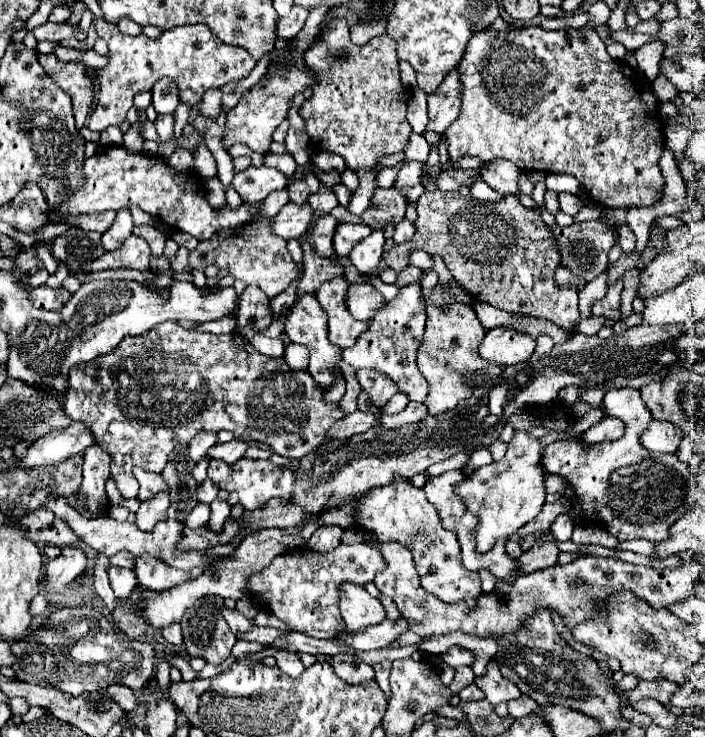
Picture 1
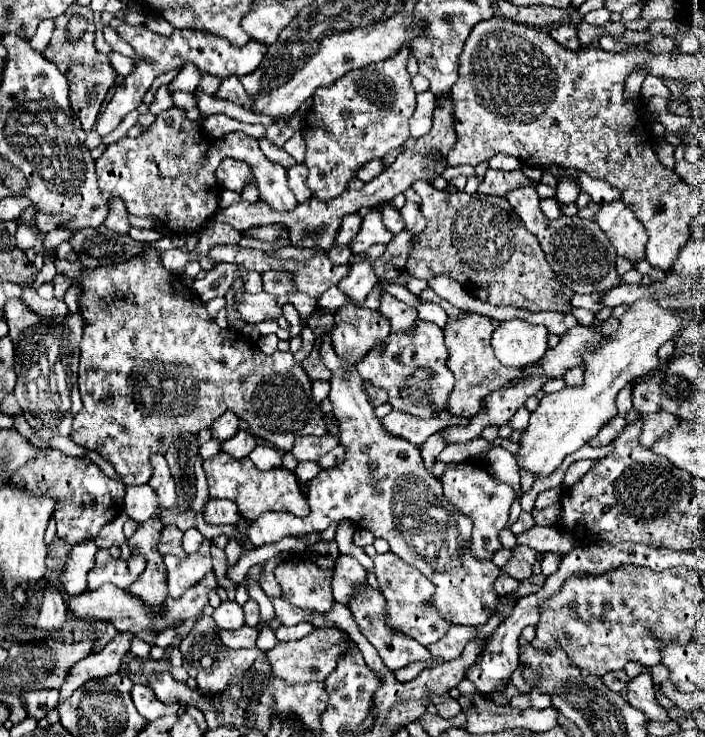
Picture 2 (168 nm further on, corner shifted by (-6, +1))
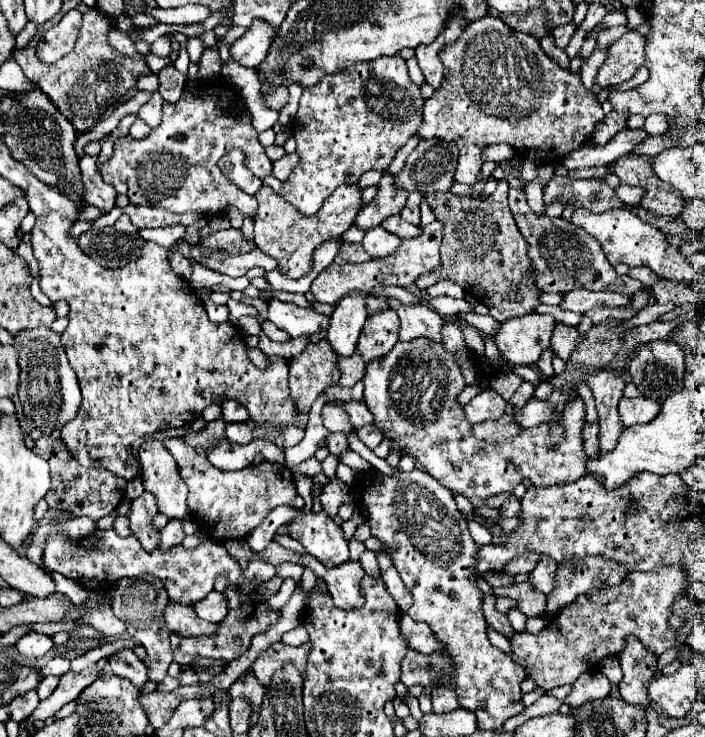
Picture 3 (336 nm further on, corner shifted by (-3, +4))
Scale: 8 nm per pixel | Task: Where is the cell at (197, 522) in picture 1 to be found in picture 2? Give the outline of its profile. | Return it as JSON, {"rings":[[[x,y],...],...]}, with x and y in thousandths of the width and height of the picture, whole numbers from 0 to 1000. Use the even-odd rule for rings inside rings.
{"rings":[[[267,718],[267,720],[261,720],[261,731],[258,731],[258,739],[261,739],[261,748],[264,750],[275,750],[281,742],[284,742],[284,737],[289,734],[289,729],[284,726],[284,720],[281,718]]]}

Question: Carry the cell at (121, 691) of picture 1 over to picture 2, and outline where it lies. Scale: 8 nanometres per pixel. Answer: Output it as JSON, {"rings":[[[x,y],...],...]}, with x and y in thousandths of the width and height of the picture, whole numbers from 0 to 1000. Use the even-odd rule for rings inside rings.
{"rings":[[[193,927],[187,932],[187,948],[190,948],[190,957],[193,957],[196,967],[201,973],[207,973],[210,978],[218,978],[218,976],[224,976],[224,973],[233,970],[233,962],[235,962],[233,954],[224,951],[221,943],[216,940],[216,935],[210,935],[207,929]]]}

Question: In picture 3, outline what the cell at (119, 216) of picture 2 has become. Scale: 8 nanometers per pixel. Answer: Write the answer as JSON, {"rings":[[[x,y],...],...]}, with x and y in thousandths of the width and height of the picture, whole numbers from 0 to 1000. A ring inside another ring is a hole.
{"rings":[[[126,209],[115,214],[115,239],[121,247],[121,274],[129,280],[138,280],[140,285],[152,290],[163,282],[166,258],[157,250],[146,247],[138,231],[138,214],[140,212],[126,212]]]}

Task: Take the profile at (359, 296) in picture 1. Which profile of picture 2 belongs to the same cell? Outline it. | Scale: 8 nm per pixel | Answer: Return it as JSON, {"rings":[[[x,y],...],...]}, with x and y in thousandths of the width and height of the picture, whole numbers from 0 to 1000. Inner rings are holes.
{"rings":[[[545,398],[542,400],[542,414],[539,425],[556,436],[556,449],[559,452],[584,452],[590,438],[593,438],[593,425],[590,419],[573,414],[570,408],[559,406],[556,400]]]}

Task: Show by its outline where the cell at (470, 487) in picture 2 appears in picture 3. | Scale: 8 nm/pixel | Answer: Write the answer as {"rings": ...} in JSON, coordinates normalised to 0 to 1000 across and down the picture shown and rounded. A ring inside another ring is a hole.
{"rings":[[[591,459],[580,464],[563,464],[552,480],[518,497],[515,518],[518,518],[518,548],[526,554],[532,564],[532,575],[546,583],[549,594],[555,597],[563,594],[557,608],[569,608],[586,616],[609,646],[623,651],[626,659],[631,659],[643,670],[657,670],[660,676],[665,676],[674,689],[679,689],[696,673],[730,665],[730,659],[736,659],[742,649],[759,651],[759,659],[790,659],[790,657],[810,657],[830,643],[833,621],[827,616],[827,594],[824,594],[824,581],[830,575],[830,551],[824,543],[813,545],[813,551],[807,551],[807,556],[801,559],[804,589],[801,594],[796,594],[796,600],[784,600],[784,594],[779,594],[776,578],[767,575],[759,581],[739,583],[733,594],[719,597],[713,602],[691,602],[668,589],[668,575],[662,573],[657,554],[645,545],[648,535],[660,526],[657,507],[654,502],[648,502],[643,483],[634,475],[628,475],[628,469],[617,461]],[[813,613],[824,613],[824,619],[790,621]]]}

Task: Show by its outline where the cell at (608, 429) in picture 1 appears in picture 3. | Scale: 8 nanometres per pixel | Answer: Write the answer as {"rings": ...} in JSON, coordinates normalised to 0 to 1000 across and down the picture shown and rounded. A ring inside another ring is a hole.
{"rings":[[[833,573],[827,578],[827,597],[830,597],[833,621],[847,619],[850,613],[850,575],[847,573]]]}

